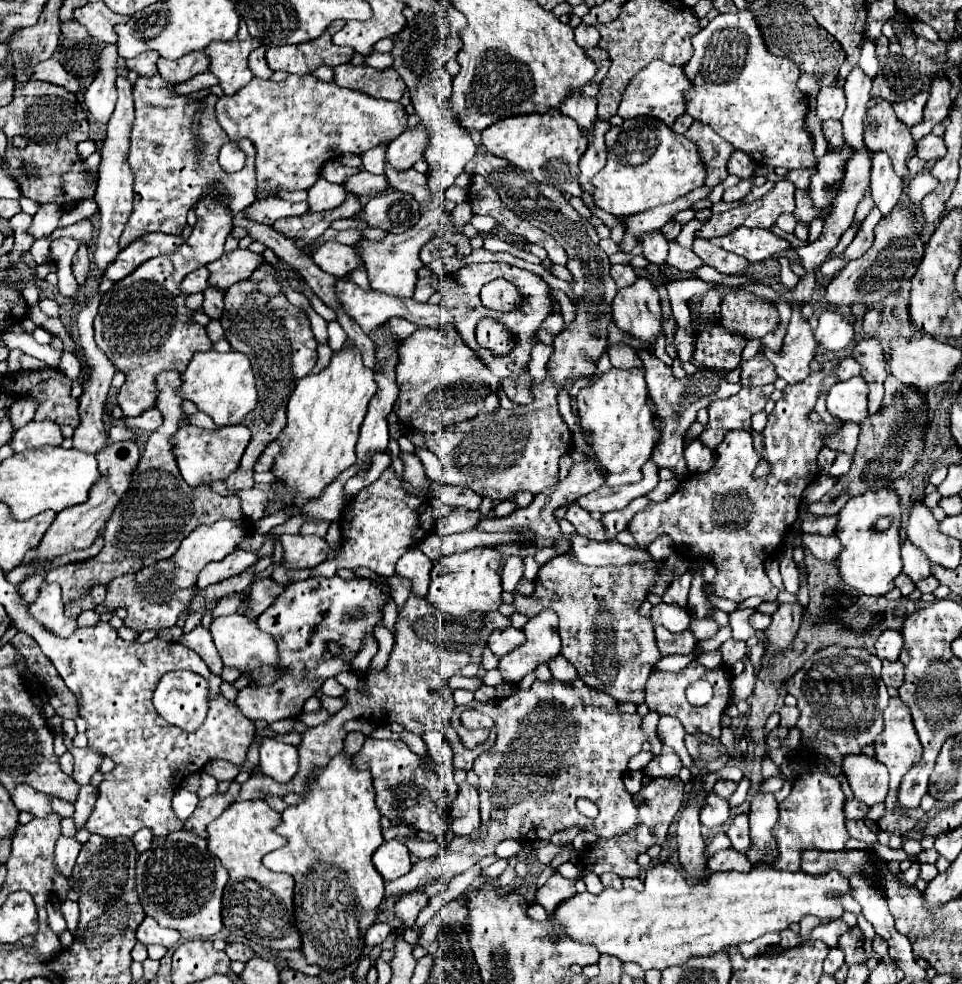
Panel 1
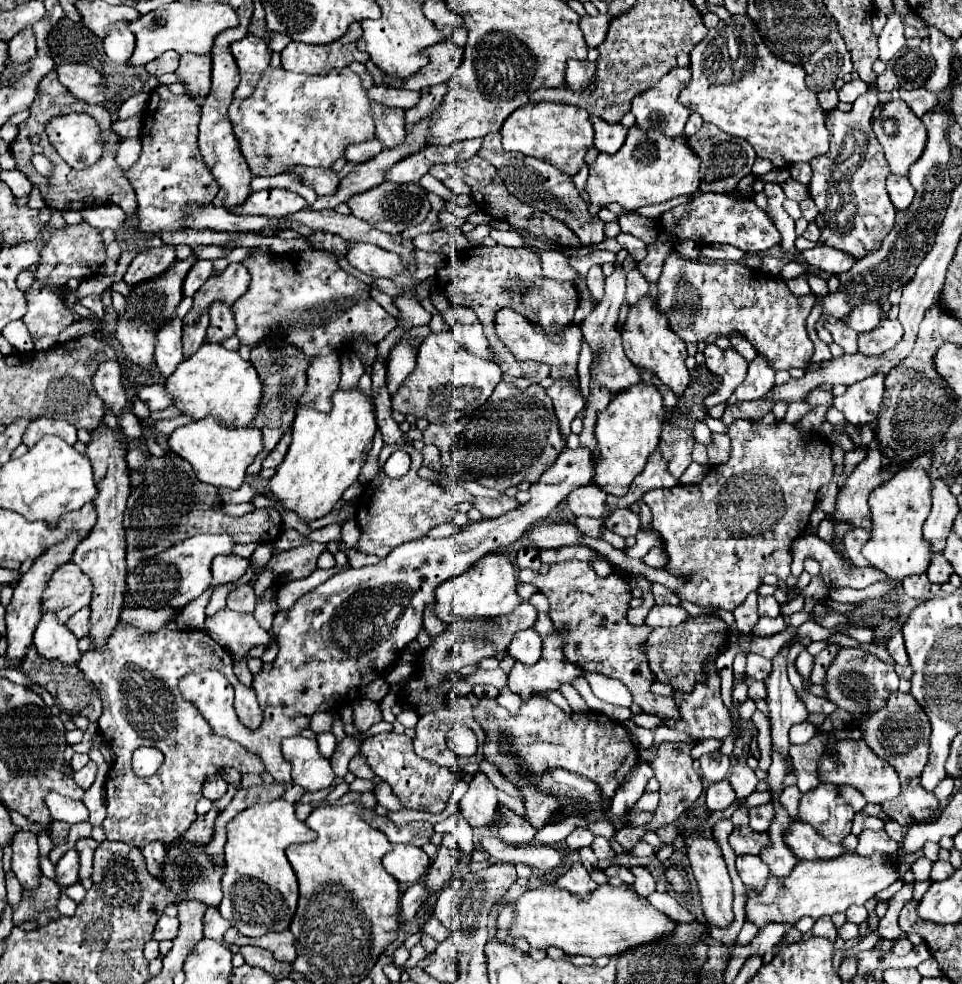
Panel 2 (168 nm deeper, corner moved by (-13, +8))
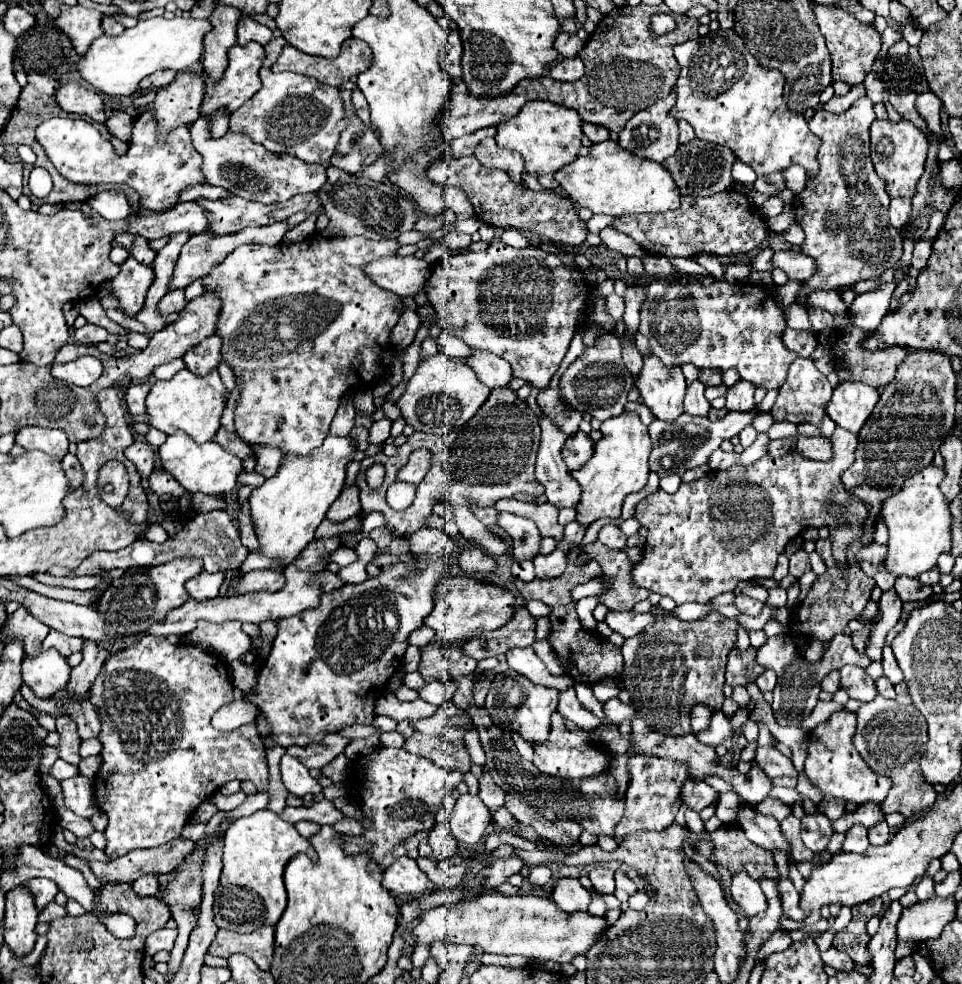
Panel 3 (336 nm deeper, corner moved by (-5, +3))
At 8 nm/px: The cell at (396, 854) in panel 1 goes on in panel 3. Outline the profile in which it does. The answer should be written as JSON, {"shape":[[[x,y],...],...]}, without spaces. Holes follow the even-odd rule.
{"shape":[[[403,856],[383,872],[383,888],[395,894],[431,894],[433,882],[419,870],[417,862]]]}

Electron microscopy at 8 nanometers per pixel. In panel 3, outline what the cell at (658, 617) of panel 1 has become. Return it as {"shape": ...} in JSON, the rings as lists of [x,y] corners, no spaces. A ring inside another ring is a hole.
{"shape":[[[609,612],[605,618],[605,624],[621,634],[623,638],[631,638],[637,636],[641,632],[641,628],[645,628],[647,624],[653,624],[655,618],[651,614],[639,614],[639,612]]]}

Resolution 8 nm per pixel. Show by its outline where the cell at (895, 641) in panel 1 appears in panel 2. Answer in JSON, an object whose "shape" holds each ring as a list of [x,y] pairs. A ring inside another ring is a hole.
{"shape":[[[901,631],[887,643],[887,651],[895,659],[895,663],[909,665],[909,659],[907,659],[907,653],[905,653],[905,643],[903,643],[903,633]]]}

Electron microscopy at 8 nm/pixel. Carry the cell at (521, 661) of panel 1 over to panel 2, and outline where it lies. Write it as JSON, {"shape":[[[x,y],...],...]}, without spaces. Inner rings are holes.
{"shape":[[[555,629],[543,641],[543,655],[537,663],[525,665],[515,661],[507,687],[511,687],[511,691],[517,693],[523,701],[543,691],[555,691],[559,681],[571,681],[573,677],[581,675],[579,667],[567,663],[567,657],[563,655],[563,639],[565,637],[561,631]]]}

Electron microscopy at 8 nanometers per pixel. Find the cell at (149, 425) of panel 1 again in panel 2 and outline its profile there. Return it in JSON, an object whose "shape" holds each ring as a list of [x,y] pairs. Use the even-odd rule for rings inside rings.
{"shape":[[[161,383],[141,387],[139,399],[145,401],[151,411],[163,411],[163,409],[167,409],[167,407],[173,405],[173,399],[165,393],[165,387]]]}

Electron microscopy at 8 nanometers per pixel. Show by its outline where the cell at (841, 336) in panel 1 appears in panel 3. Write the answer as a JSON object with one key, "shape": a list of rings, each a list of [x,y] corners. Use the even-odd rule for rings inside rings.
{"shape":[[[891,280],[891,282],[883,282],[881,286],[859,294],[855,298],[855,302],[849,306],[849,316],[851,322],[863,330],[875,330],[879,326],[879,322],[883,320],[883,316],[887,316],[887,312],[891,312],[891,296],[897,288],[899,280]]]}

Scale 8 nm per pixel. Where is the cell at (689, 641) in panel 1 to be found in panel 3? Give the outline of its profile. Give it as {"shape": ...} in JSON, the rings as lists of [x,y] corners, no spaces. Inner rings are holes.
{"shape":[[[713,612],[699,620],[699,628],[681,630],[677,636],[643,632],[623,642],[623,688],[631,694],[631,706],[643,714],[649,728],[663,734],[685,736],[691,734],[689,712],[695,704],[707,704],[713,712],[721,710],[725,700],[725,664],[729,650],[737,642],[737,630],[737,622]]]}

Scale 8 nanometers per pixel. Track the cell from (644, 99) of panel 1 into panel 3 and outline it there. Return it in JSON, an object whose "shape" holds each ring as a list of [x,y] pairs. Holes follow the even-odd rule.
{"shape":[[[671,92],[667,98],[655,102],[651,108],[637,112],[627,124],[625,128],[619,132],[619,146],[633,152],[639,158],[645,160],[655,160],[655,162],[663,162],[669,156],[673,156],[679,148],[679,140],[677,140],[677,120],[673,116],[669,116],[671,108],[675,106],[675,92]]]}

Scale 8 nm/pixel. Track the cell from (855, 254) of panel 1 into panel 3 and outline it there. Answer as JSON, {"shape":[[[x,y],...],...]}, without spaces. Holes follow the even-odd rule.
{"shape":[[[777,250],[771,258],[773,268],[783,270],[789,280],[807,280],[807,276],[811,276],[815,264],[803,256],[801,252],[793,252],[793,250]]]}

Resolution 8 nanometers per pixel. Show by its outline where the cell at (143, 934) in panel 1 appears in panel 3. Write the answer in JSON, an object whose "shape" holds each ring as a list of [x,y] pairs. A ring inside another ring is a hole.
{"shape":[[[161,928],[157,932],[153,932],[147,942],[145,942],[145,952],[149,956],[161,952],[161,950],[171,950],[173,948],[173,942],[177,938],[177,930],[171,930],[171,928]]]}

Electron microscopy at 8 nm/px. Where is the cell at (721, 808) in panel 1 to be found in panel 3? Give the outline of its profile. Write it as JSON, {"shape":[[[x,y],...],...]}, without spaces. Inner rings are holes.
{"shape":[[[687,780],[683,784],[683,792],[681,792],[681,800],[693,808],[695,812],[701,812],[703,808],[711,806],[717,798],[717,792],[703,780]]]}

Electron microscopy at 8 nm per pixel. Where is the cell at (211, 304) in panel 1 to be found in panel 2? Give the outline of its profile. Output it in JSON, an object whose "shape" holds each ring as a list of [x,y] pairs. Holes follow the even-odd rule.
{"shape":[[[211,303],[209,317],[211,325],[207,329],[205,343],[221,343],[223,339],[235,333],[235,317],[231,307],[227,307],[227,303]]]}

